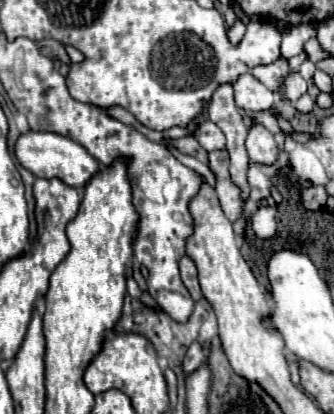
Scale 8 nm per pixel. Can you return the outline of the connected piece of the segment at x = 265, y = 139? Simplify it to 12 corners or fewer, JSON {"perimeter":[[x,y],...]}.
{"perimeter":[[254,124],[246,138],[252,162],[274,164],[274,134]]}

